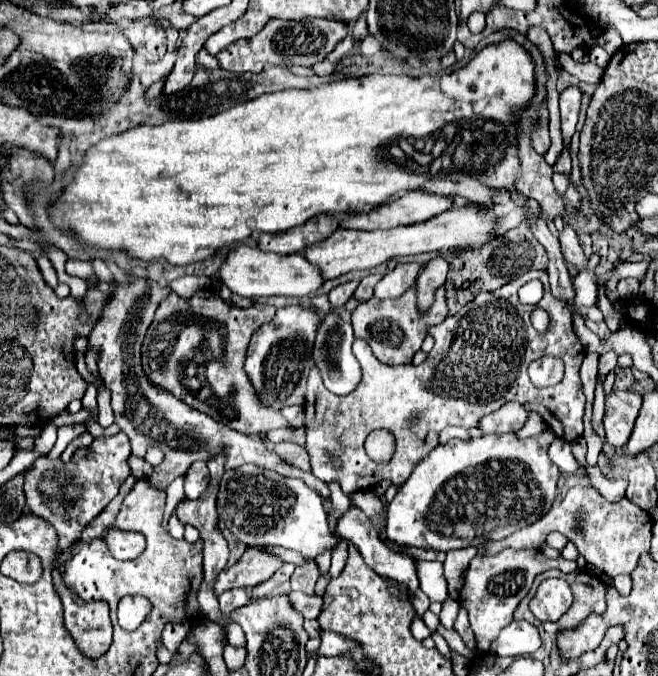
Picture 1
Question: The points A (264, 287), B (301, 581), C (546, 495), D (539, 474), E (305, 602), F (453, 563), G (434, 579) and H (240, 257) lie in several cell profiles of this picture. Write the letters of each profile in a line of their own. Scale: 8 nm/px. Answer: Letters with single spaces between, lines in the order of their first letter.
A H
B
C D
E
F
G

